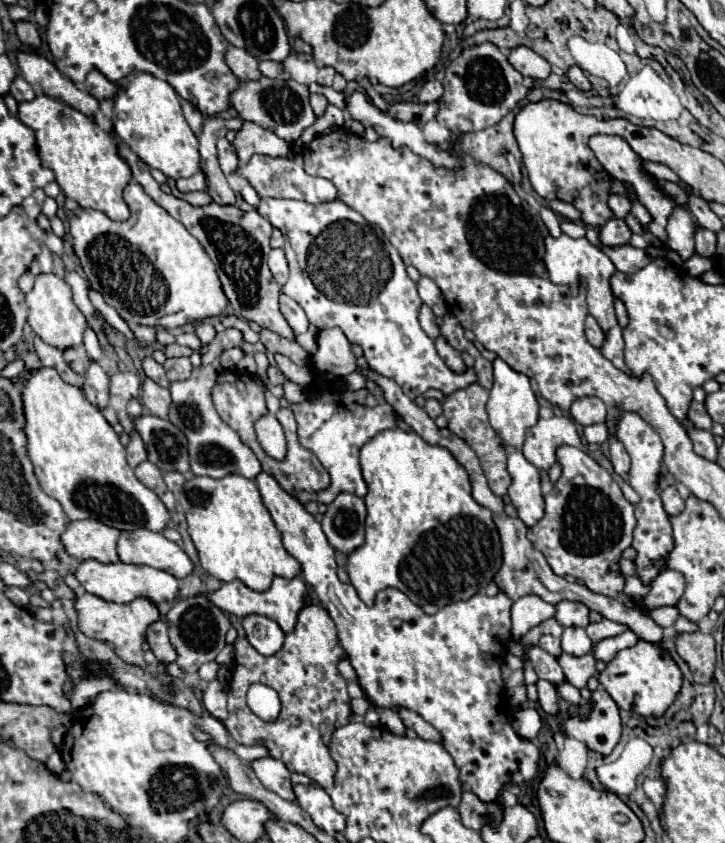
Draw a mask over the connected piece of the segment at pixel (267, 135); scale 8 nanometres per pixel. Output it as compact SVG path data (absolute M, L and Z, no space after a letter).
M243 122L233 141L240 166L253 156L253 154L267 154L267 156L287 156L291 152L291 144L271 130L259 128L257 124Z

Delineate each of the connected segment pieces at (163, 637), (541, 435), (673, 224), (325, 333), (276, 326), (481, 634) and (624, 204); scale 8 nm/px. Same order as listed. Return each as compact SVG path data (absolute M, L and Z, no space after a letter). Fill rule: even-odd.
M163 618L149 624L149 628L147 628L147 644L151 646L157 660L161 660L163 664L175 662L175 650L171 648L171 642L167 640L167 622Z
M569 416L541 418L535 426L527 430L523 454L537 470L549 470L555 464L555 450L563 444L589 451L579 440L579 434Z
M683 206L673 208L669 222L667 222L667 248L675 250L683 260L689 260L695 252L695 232L697 232L697 224L691 216L691 212Z
M329 328L319 332L319 348L311 358L311 368L315 372L332 372L344 376L356 371L356 357L351 352L351 342L339 328Z
M117 140L117 146L119 146L119 154L131 166L135 182L141 184L143 190L161 208L165 208L175 220L179 220L201 242L201 246L205 248L205 252L209 254L209 258L217 266L217 272L219 272L219 278L223 284L223 292L229 298L229 306L233 308L233 314L237 318L253 320L261 328L273 330L273 332L293 340L293 332L291 332L291 328L287 328L287 322L283 320L283 314L279 312L281 286L273 280L269 266L267 266L267 254L271 250L269 238L271 238L271 230L273 230L271 224L265 218L261 218L255 210L241 212L237 206L221 206L215 202L211 202L209 206L195 208L177 196L165 194L159 188L159 184L153 180L153 176L149 174L147 164L143 160L139 160L139 156L135 156L135 152L131 152L119 140ZM211 216L213 216L213 222L211 222Z
M261 472L257 476L257 486L261 498L271 512L275 526L283 536L285 550L301 564L303 578L311 586L319 604L329 612L337 626L339 642L349 656L351 666L357 672L361 688L375 706L385 706L391 710L409 708L415 710L425 722L429 722L441 734L441 744L453 756L455 766L461 770L463 790L473 792L483 802L493 802L507 782L523 784L537 774L539 748L533 742L523 740L511 726L505 714L503 702L503 678L501 662L507 654L507 642L511 638L511 606L503 592L489 598L485 594L475 594L471 600L455 602L441 608L437 614L427 616L419 606L415 606L403 592L387 588L377 594L373 606L365 606L351 584L343 584L335 574L335 550L327 544L321 524L301 506L293 496L289 496L273 476Z
M611 194L609 196L609 208L613 210L613 216L615 218L625 218L629 214L629 210L631 210L631 202L625 196Z

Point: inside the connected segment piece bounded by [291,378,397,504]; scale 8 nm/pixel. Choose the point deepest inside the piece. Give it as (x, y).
(333, 422)

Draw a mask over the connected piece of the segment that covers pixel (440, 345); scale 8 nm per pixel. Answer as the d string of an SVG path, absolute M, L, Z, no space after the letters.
M439 336L439 340L435 340L435 346L437 346L439 356L445 360L445 364L447 364L455 374L463 374L463 372L467 370L465 362L461 360L461 354L459 354L455 348L451 348L443 336Z

